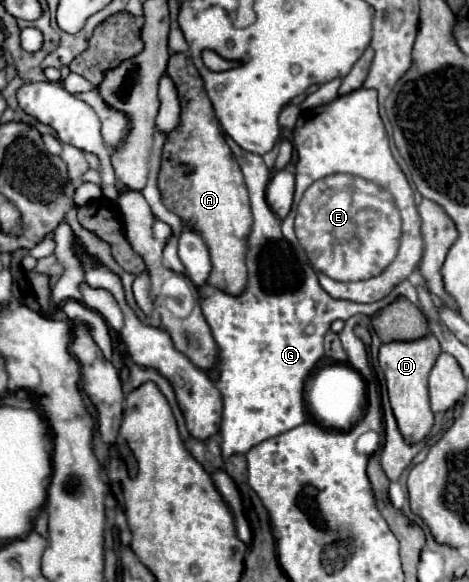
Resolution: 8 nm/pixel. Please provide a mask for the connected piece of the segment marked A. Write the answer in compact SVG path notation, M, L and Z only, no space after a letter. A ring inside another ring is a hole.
M186 54L172 56L172 80L178 90L182 116L178 128L168 132L162 148L162 162L158 172L158 188L164 206L176 212L184 226L202 236L210 250L212 274L208 284L230 294L240 294L246 284L246 236L250 232L252 214L244 178L232 150L224 140L220 122L206 96L204 82Z

